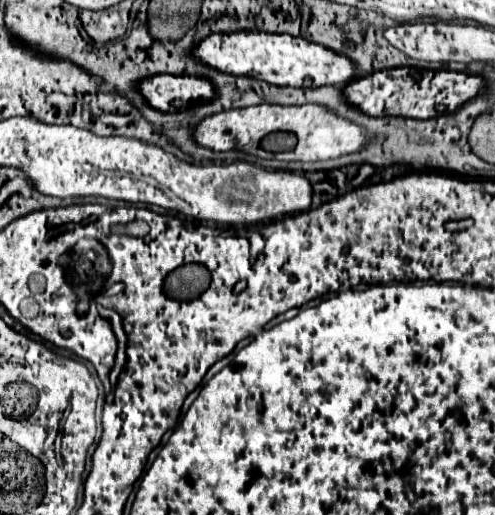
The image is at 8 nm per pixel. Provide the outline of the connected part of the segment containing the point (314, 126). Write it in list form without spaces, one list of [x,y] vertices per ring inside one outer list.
[[[267,103],[255,105],[255,107],[243,107],[243,109],[229,109],[229,111],[209,115],[201,123],[195,125],[193,139],[201,147],[207,147],[213,151],[231,151],[231,149],[243,149],[251,141],[257,143],[273,131],[291,131],[299,139],[299,143],[293,151],[273,155],[273,159],[279,159],[279,161],[335,159],[335,157],[359,151],[369,141],[369,135],[363,131],[363,127],[359,127],[347,119],[335,117],[335,113],[327,111],[327,107],[321,107],[321,105],[281,107],[281,105],[267,105]]]

